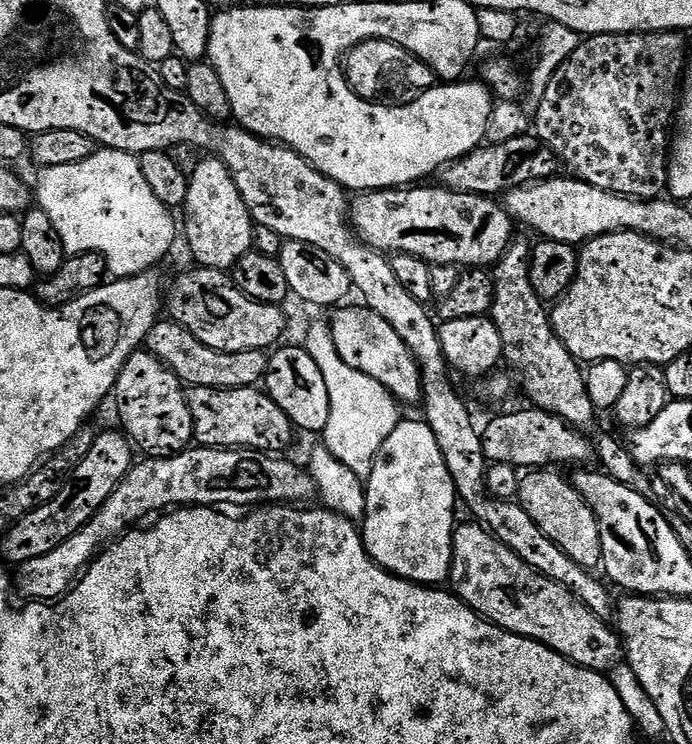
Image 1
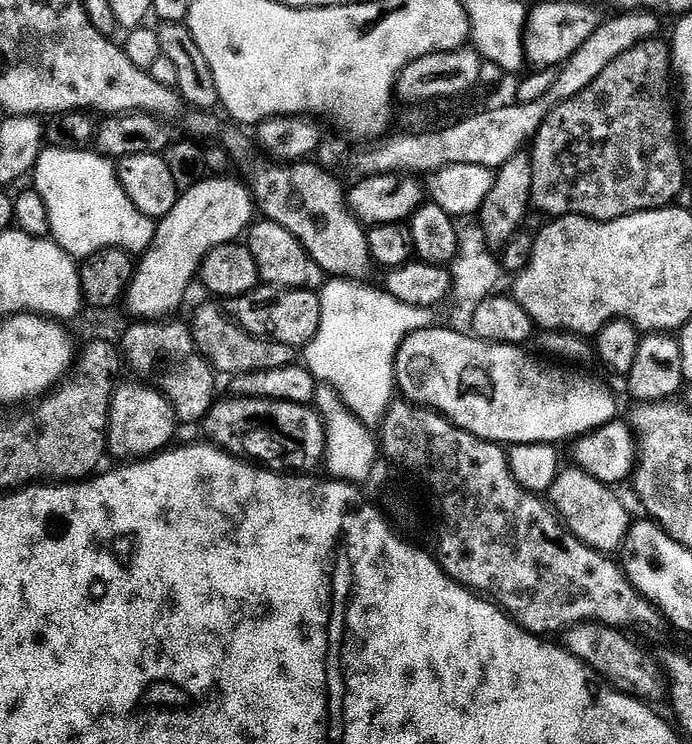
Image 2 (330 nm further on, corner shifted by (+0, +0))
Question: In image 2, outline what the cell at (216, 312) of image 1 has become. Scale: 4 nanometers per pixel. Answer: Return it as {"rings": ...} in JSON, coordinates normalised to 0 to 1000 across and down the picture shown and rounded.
{"rings":[[[371,384],[354,398],[334,399],[328,409],[328,423],[363,452],[395,457],[429,470],[438,469],[454,454],[454,449],[460,449],[460,433],[465,427],[461,391],[449,387]]]}

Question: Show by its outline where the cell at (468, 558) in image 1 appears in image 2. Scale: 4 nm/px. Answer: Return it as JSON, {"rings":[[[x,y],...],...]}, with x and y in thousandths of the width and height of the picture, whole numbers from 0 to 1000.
{"rings":[[[832,839],[814,851],[812,866],[822,879],[854,898],[868,915],[877,917],[893,930],[915,935],[918,941],[944,944],[962,935],[962,909],[955,894],[936,876],[929,876],[906,848],[874,839]]]}

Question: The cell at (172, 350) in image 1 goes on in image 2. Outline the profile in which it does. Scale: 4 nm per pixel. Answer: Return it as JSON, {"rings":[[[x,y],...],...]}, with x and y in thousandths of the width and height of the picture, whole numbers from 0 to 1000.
{"rings":[[[295,409],[275,430],[277,452],[283,457],[283,469],[299,481],[314,501],[345,503],[348,500],[383,500],[403,495],[421,495],[429,488],[429,469],[403,462],[395,457],[376,457],[363,452],[340,430],[321,422],[321,414],[312,409]]]}

